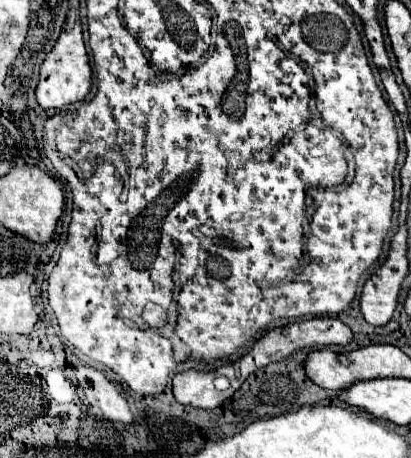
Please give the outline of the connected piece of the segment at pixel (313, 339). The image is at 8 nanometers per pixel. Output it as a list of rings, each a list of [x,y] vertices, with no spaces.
[[[309,319],[309,321],[301,321],[301,323],[293,323],[293,325],[285,325],[285,327],[277,327],[277,329],[271,329],[269,333],[265,333],[255,345],[253,349],[243,355],[239,359],[239,371],[241,371],[241,379],[245,381],[253,371],[269,365],[269,363],[275,363],[275,361],[283,361],[287,359],[289,355],[293,355],[295,351],[299,349],[305,349],[305,347],[327,347],[327,345],[349,345],[353,341],[353,331],[339,319]]]

